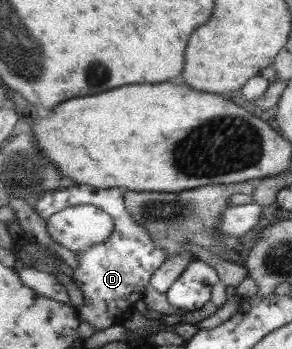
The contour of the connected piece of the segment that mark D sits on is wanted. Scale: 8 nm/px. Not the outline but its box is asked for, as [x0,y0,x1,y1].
[32,185,167,331]

